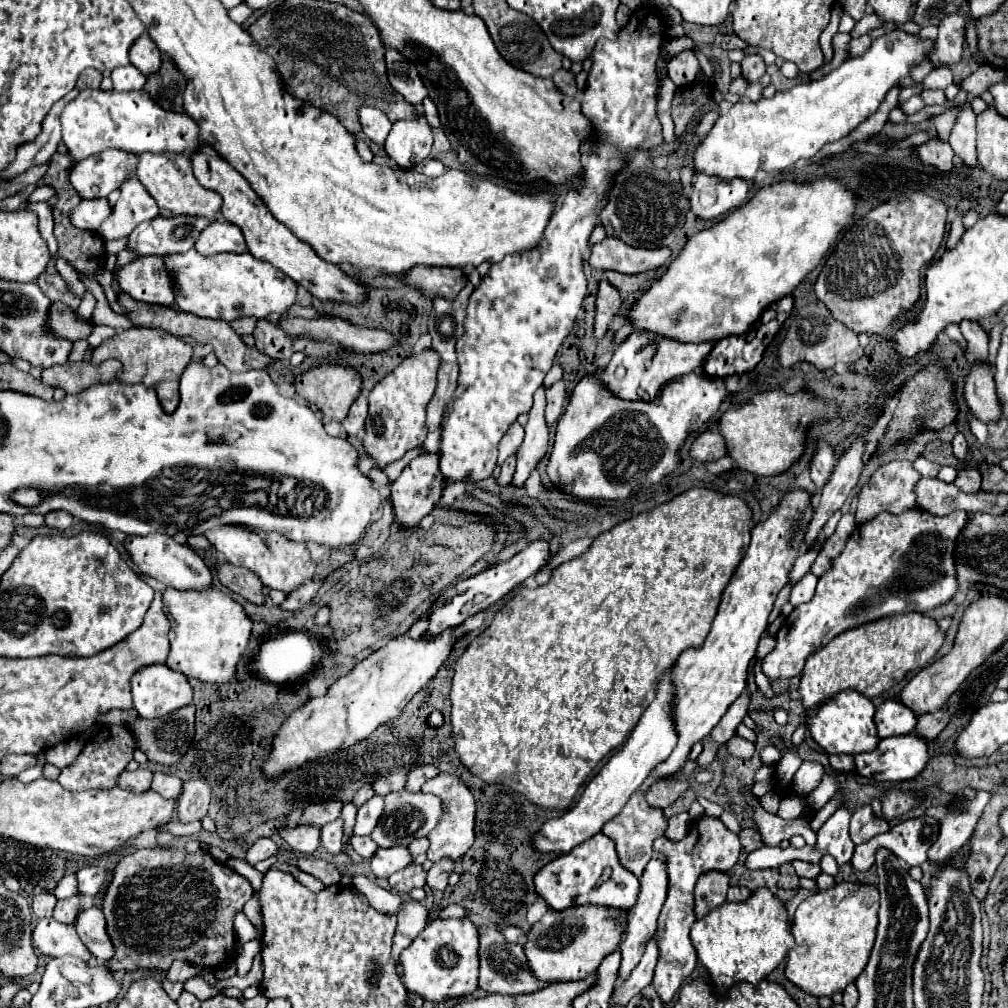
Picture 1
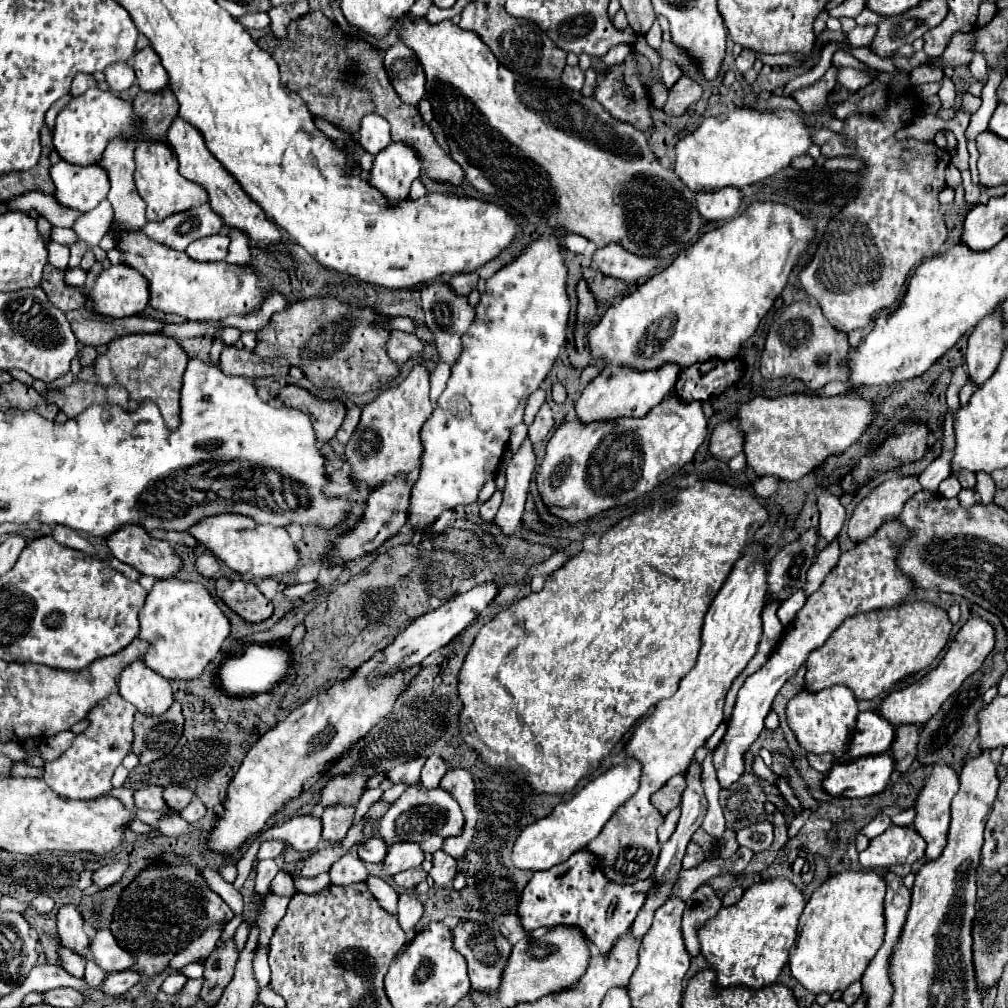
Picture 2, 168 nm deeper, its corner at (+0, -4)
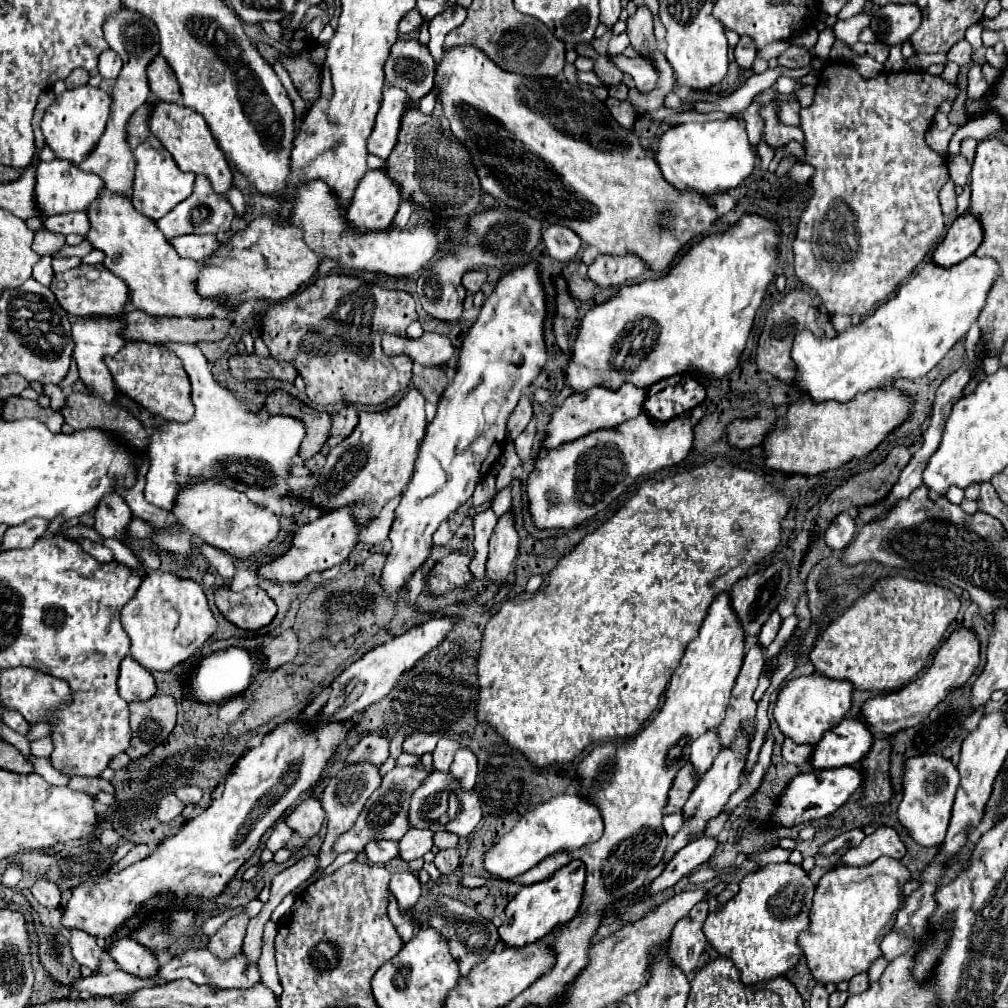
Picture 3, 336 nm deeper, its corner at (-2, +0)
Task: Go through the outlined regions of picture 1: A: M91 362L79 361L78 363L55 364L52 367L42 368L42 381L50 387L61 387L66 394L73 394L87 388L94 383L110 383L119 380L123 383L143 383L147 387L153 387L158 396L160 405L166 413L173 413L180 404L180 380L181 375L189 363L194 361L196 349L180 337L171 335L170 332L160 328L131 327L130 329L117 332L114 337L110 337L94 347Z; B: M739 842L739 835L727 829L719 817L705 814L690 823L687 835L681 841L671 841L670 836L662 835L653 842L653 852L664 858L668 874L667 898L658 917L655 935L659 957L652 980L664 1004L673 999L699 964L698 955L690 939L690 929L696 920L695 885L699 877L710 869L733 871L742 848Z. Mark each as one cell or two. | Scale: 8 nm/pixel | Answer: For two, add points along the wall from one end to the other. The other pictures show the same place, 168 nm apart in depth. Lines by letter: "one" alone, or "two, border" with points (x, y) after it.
A: two, border (91, 363), (116, 358), (121, 363), (117, 372), (118, 379)
B: one

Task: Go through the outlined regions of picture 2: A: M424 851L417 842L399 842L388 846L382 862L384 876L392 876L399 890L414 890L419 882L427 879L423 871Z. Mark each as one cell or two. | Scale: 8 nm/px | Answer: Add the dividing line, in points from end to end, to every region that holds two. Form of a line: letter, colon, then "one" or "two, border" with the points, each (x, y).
A: two, border (419, 866), (406, 868), (392, 876)

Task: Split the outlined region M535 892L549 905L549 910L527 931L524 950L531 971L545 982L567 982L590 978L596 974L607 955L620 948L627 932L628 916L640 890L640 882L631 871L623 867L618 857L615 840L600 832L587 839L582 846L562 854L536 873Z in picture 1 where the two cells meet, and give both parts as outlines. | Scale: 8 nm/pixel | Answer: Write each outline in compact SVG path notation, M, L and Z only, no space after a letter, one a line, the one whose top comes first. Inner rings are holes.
M600 832L587 839L582 846L574 847L570 853L547 863L536 873L534 887L534 891L556 911L587 904L630 910L635 906L640 882L620 863L615 840Z
M576 905L561 911L551 908L527 931L524 950L531 971L545 982L567 982L596 974L607 955L620 948L627 932L630 910L597 905Z

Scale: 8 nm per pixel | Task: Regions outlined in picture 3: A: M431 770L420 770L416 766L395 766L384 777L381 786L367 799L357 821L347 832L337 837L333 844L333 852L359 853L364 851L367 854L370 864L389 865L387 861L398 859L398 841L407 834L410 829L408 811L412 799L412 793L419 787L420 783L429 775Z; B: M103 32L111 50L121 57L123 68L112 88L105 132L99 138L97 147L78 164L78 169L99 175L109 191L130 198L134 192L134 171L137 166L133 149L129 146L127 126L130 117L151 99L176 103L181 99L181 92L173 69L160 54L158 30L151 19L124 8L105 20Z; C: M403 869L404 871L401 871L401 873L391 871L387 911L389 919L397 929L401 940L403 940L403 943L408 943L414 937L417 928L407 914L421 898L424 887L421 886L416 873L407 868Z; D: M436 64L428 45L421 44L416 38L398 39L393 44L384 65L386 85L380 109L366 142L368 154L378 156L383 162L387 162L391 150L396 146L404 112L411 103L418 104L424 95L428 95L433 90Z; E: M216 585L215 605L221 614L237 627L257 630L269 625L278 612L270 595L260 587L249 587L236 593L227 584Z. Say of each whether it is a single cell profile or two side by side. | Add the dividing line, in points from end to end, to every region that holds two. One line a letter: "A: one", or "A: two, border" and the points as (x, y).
A: two, border (397, 842), (389, 839), (374, 838), (363, 848), (364, 850)
B: two, border (159, 54), (148, 64), (145, 70), (147, 84), (153, 98)
C: two, border (390, 891), (398, 907), (406, 915)
D: two, border (386, 85), (399, 87), (411, 102)
E: one

